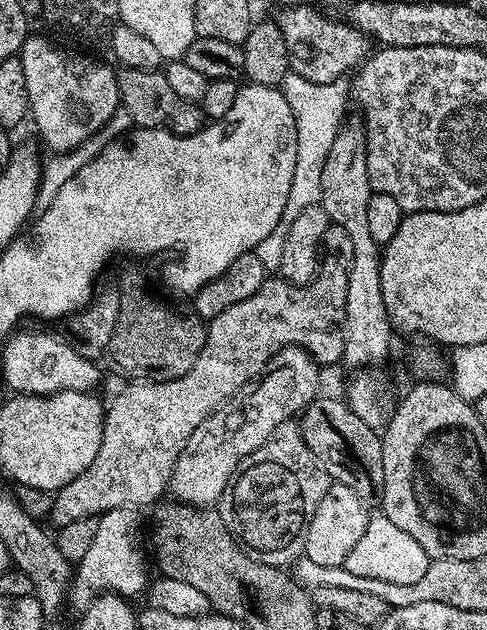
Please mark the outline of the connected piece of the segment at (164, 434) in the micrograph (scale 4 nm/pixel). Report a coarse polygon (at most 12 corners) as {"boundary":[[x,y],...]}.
{"boundary":[[352,244],[306,286],[267,277],[198,362],[130,380],[55,527],[167,493],[188,436],[284,347],[342,362]]}

